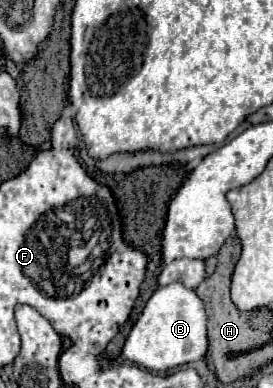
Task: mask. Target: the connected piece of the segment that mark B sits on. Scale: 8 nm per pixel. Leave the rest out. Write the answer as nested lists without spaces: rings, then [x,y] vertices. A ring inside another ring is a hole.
[[[172,282],[164,288],[158,288],[150,296],[140,318],[132,326],[130,336],[126,338],[122,354],[126,360],[152,372],[168,372],[176,366],[204,358],[206,348],[206,312],[202,300],[194,290],[180,282]]]

